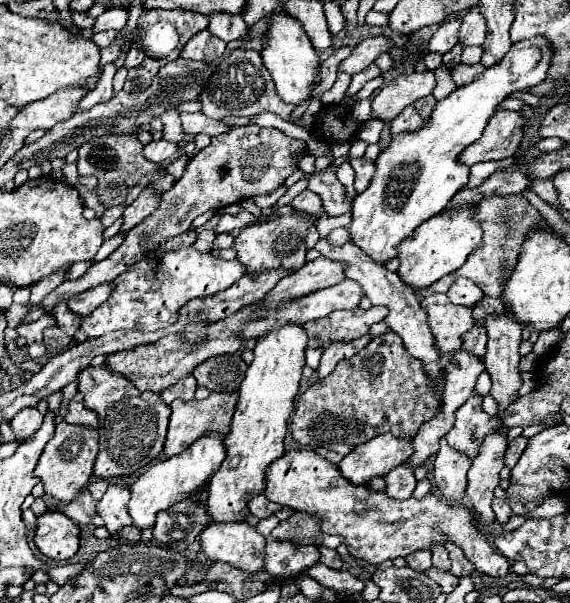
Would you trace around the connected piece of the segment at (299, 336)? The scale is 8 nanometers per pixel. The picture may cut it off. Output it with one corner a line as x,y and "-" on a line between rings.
283,324
277,330
257,338
253,362
241,382
237,410
231,420
231,432
225,436
227,458
209,480
209,516
211,522
245,520
247,502
265,488
265,468
277,460
283,450
287,418
293,412
293,400
299,390
301,370
305,366
307,336
303,324

